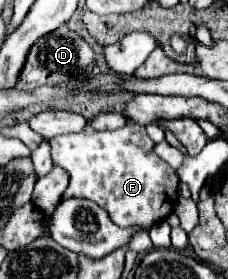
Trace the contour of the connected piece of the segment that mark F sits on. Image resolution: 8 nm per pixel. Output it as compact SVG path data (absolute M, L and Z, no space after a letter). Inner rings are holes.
M126 124L124 128L118 128L118 130L112 130L112 132L80 132L80 134L66 134L66 136L58 136L58 138L52 138L50 140L50 146L52 146L52 160L54 160L54 164L56 166L62 166L66 172L68 172L68 176L70 176L70 184L68 184L68 188L66 188L66 194L62 194L62 200L66 200L66 198L88 198L88 200L92 200L92 202L96 202L98 206L102 206L108 214L110 214L110 220L114 222L114 224L118 224L118 226L122 226L122 228L126 228L126 226L142 226L142 228L150 228L154 222L158 222L158 220L164 220L170 212L172 212L172 208L174 208L174 204L176 204L176 198L178 198L178 174L176 174L176 170L172 170L156 152L154 152L154 142L148 138L148 134L146 134L146 128L144 126L138 126L138 124Z

